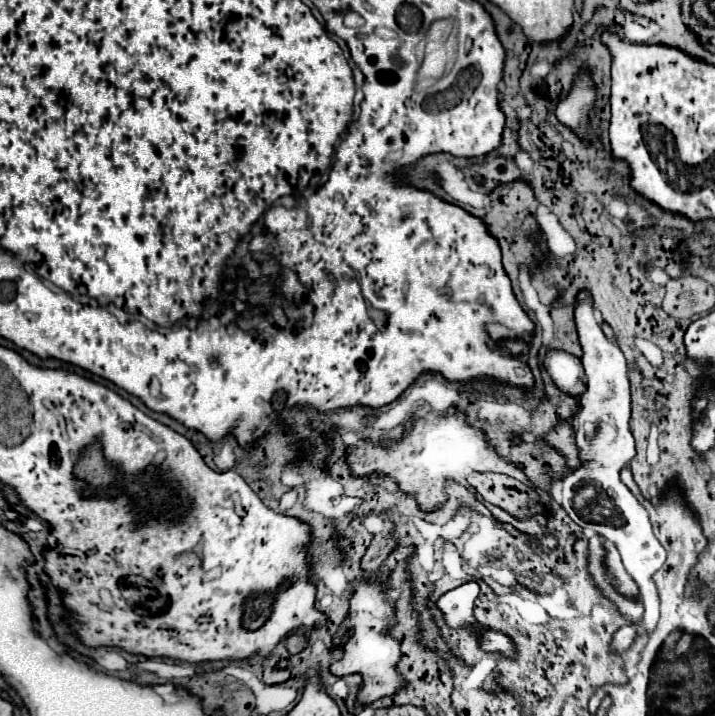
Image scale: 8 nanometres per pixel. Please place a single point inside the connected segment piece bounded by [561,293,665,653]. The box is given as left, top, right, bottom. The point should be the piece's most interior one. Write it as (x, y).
(594, 496)

